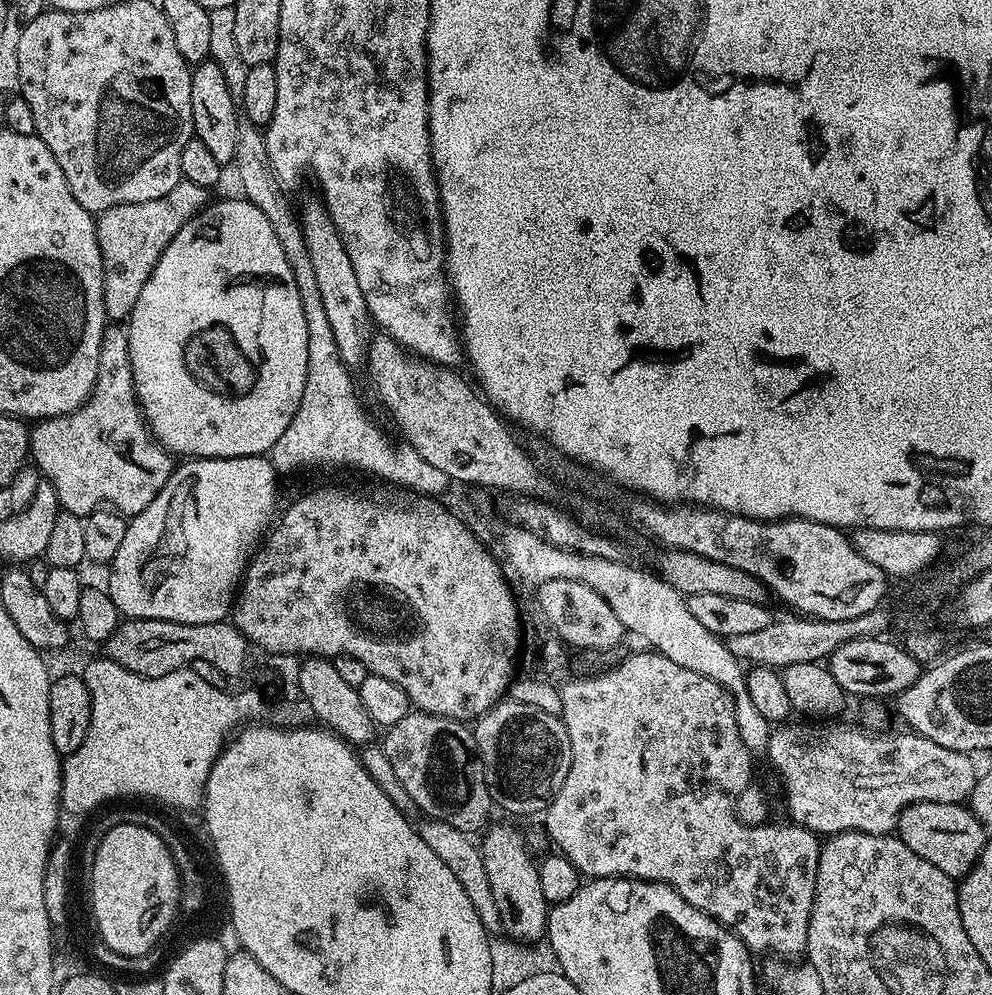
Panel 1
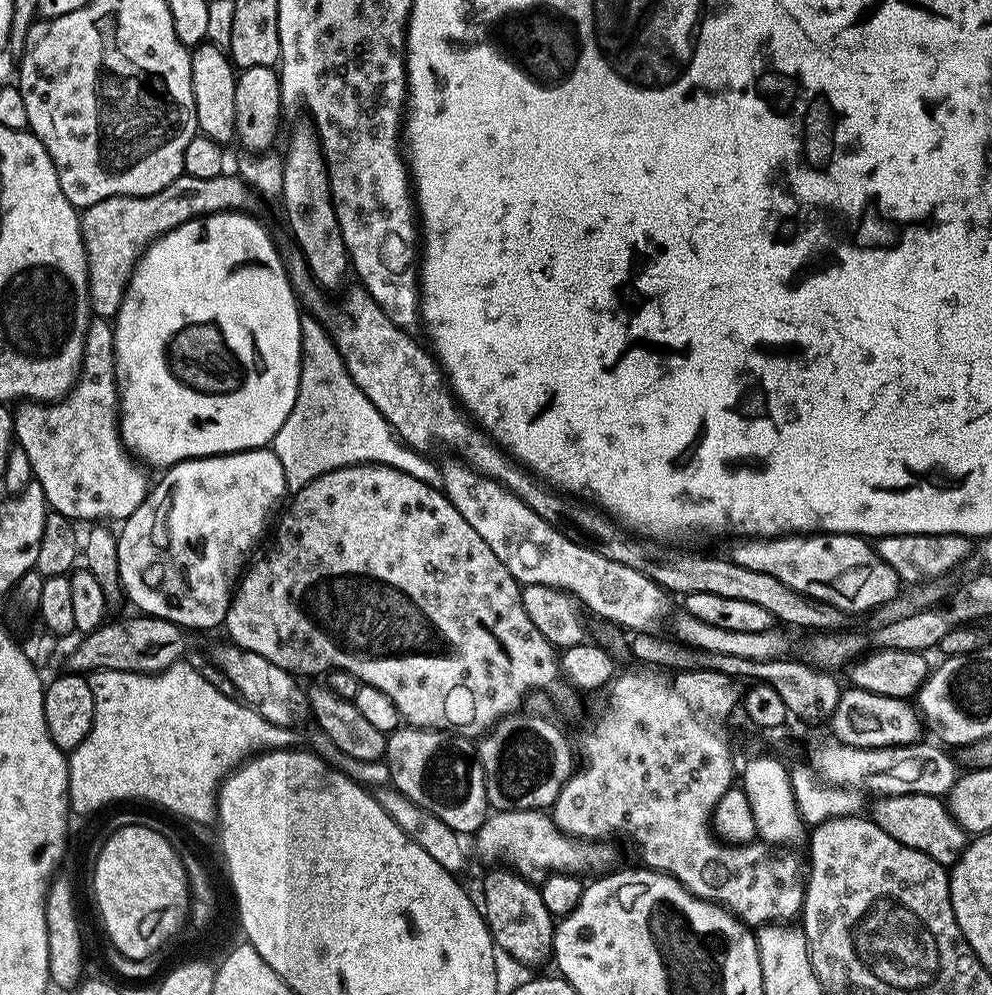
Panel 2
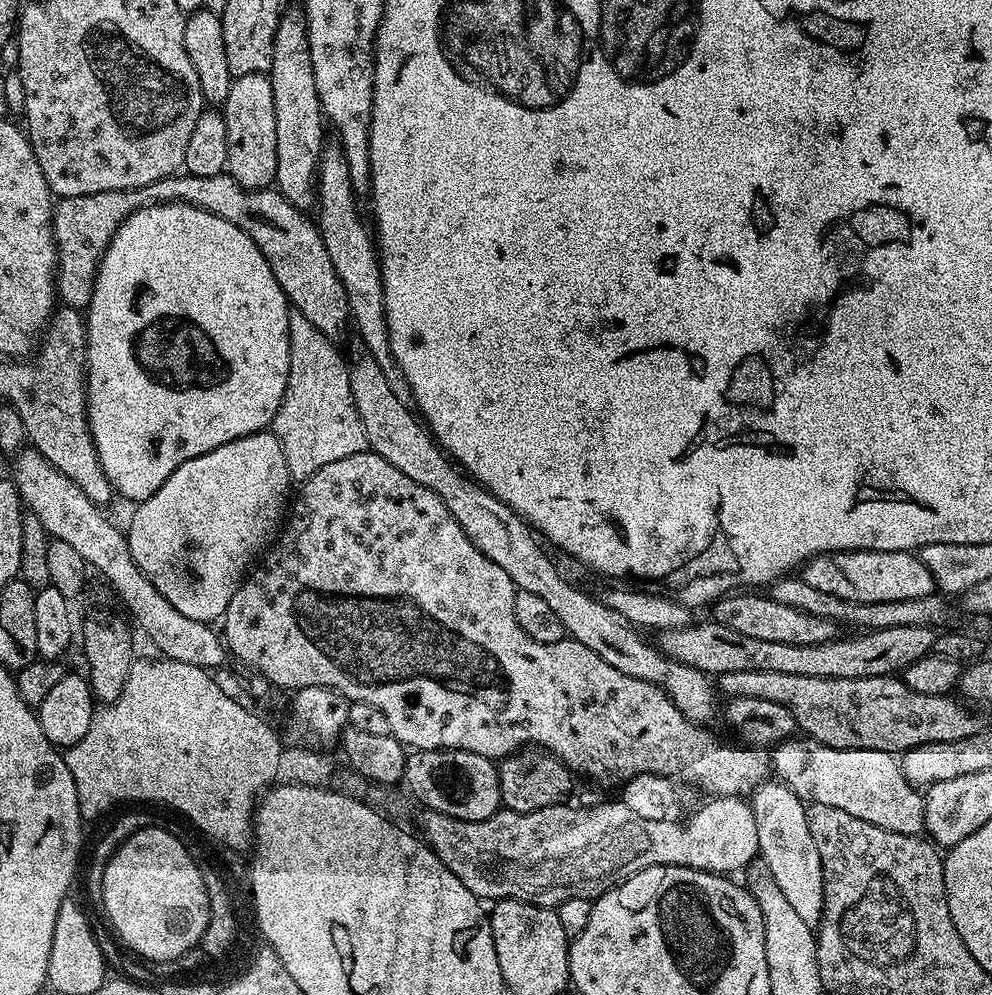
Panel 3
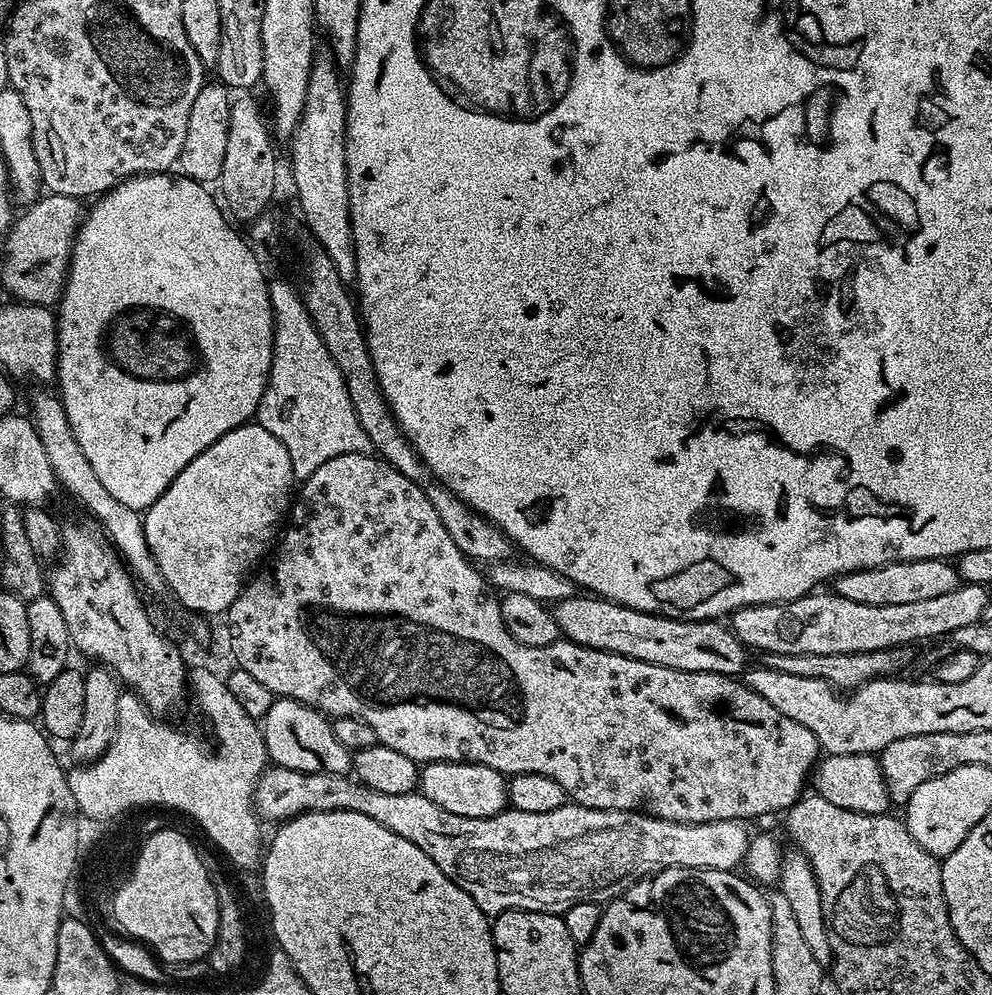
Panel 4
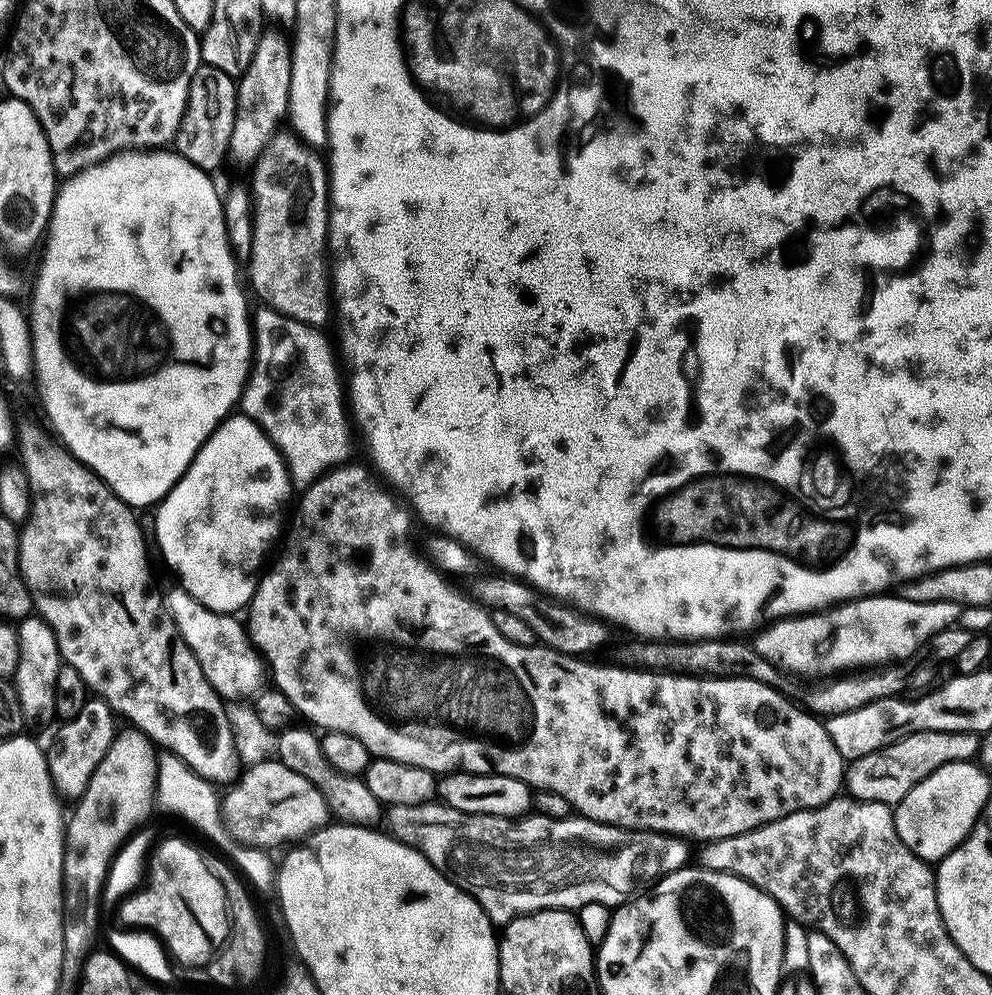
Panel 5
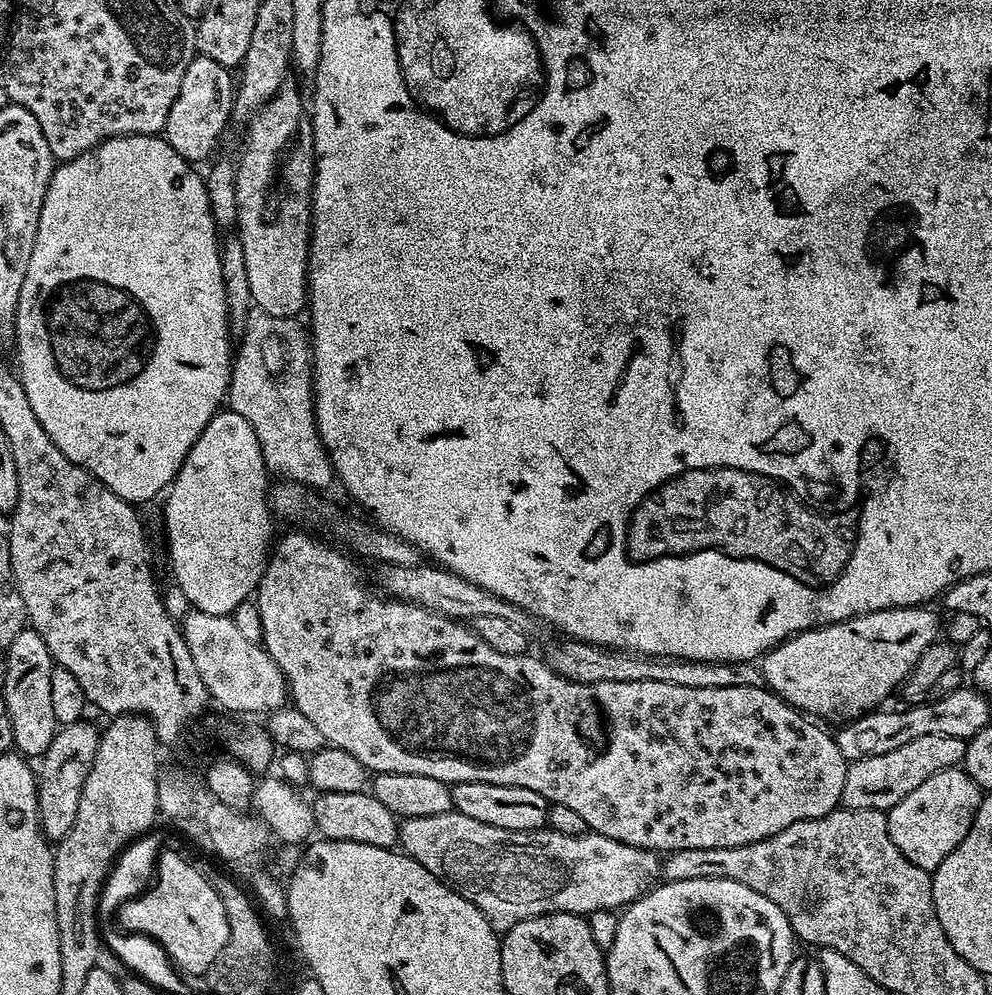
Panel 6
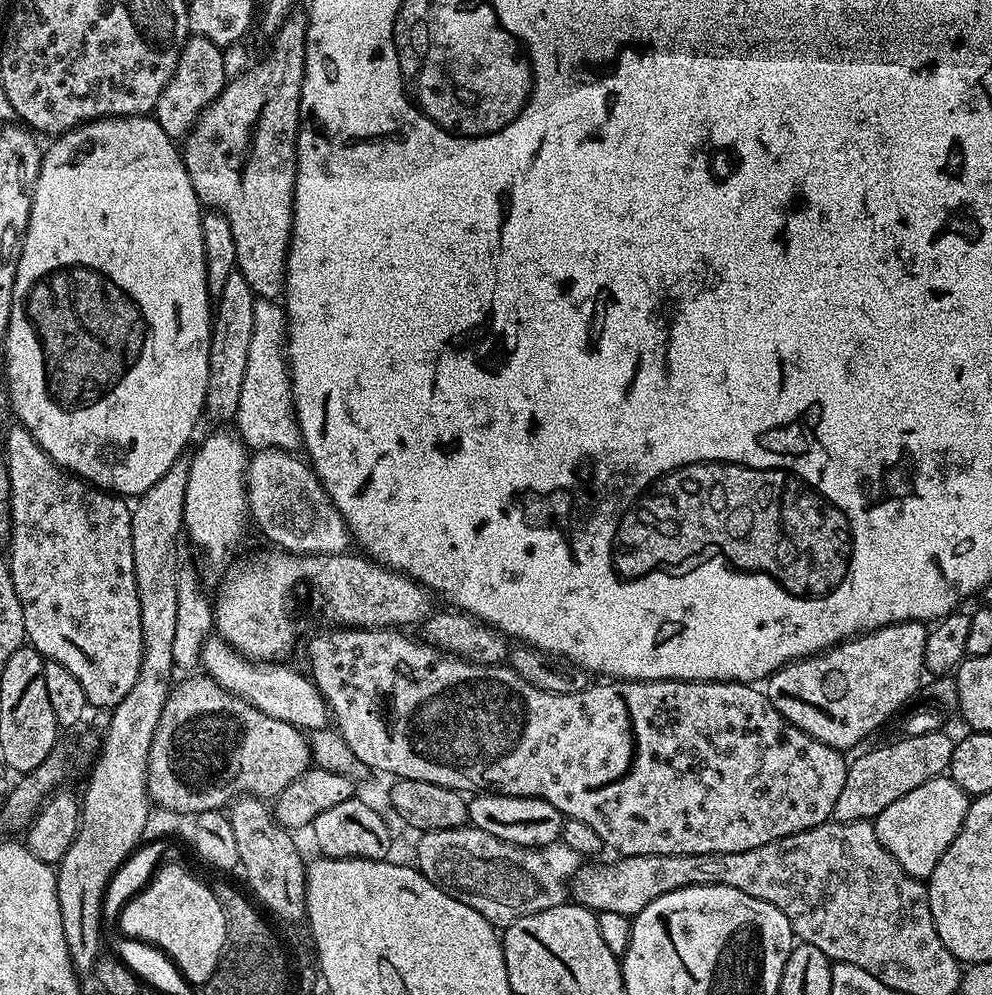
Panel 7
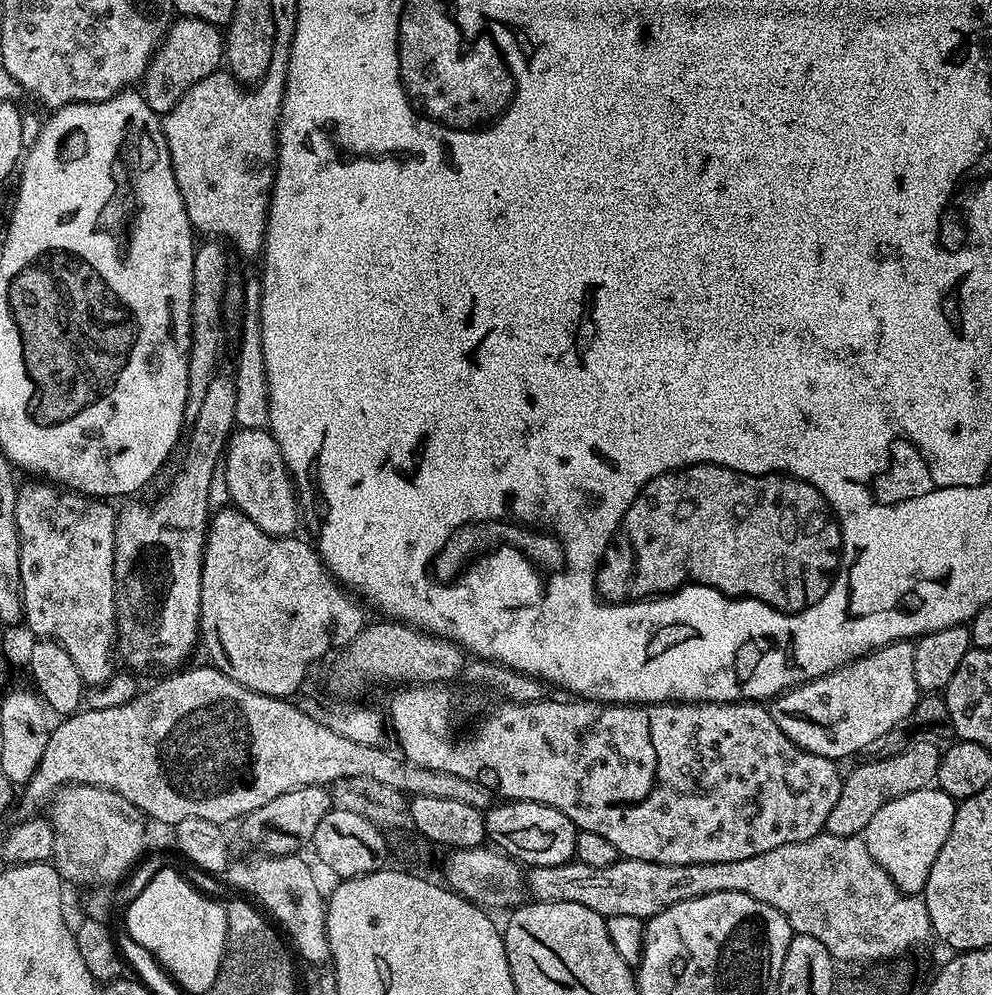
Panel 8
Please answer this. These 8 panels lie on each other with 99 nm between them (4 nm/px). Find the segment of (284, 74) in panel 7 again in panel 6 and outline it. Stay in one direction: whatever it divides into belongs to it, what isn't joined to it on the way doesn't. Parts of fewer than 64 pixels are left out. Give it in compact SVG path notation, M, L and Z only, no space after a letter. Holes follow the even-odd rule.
M285 82L277 90L276 95L270 101L266 101L260 109L255 112L250 120L252 129L244 140L244 157L238 160L236 165L236 194L237 194L237 218L235 227L242 242L242 254L246 254L246 278L250 282L250 294L252 303L257 309L278 318L296 318L305 311L308 303L308 253L312 238L312 177L314 175L314 164L311 159L304 157L306 152L306 132L300 127L306 124L306 100L300 97L300 92L291 82Z

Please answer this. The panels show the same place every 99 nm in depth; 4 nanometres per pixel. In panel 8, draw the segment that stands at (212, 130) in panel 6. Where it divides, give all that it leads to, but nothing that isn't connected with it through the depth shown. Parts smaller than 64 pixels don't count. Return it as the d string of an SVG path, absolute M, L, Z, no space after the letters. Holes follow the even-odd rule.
M189 16L177 19L149 60L142 81L142 95L150 110L166 114L180 101L182 94L190 90L190 86L217 71L224 60L224 41L221 29L215 24Z

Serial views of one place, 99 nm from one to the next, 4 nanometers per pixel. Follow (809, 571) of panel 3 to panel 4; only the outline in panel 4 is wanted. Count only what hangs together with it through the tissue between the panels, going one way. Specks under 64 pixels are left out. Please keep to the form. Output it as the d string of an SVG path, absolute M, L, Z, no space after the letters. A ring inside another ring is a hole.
M911 560L883 564L870 570L858 570L835 577L835 595L850 598L866 606L906 606L906 602L923 602L925 598L938 598L961 587L962 581L955 563L943 560Z

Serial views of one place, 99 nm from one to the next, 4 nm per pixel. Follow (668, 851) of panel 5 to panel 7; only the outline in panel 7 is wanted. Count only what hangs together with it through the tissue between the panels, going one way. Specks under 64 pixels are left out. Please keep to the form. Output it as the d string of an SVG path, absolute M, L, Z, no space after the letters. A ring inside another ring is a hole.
M471 826L434 830L423 833L419 839L414 844L414 864L418 871L445 892L463 898L466 906L481 912L494 926L507 926L526 914L538 914L565 903L570 896L572 876L582 867L582 857L562 842L544 848L523 848Z

